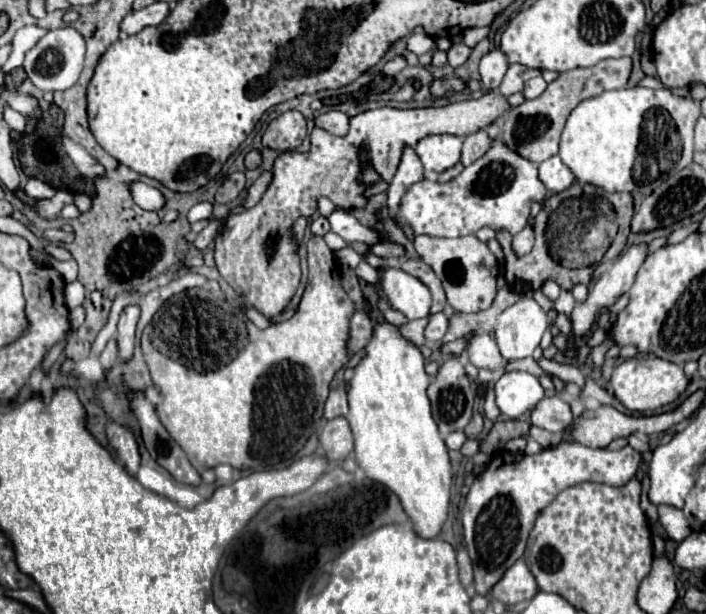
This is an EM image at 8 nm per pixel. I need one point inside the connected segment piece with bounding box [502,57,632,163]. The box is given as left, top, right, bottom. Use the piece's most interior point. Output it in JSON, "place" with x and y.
{"place":[532,129]}

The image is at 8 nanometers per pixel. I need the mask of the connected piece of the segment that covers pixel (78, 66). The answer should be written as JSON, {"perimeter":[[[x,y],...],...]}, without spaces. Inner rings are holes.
{"perimeter":[[[60,27],[48,31],[34,49],[26,53],[24,59],[24,71],[28,73],[28,79],[42,91],[60,91],[60,89],[70,89],[84,67],[84,53],[86,53],[86,43],[84,37],[74,29],[74,27]]]}

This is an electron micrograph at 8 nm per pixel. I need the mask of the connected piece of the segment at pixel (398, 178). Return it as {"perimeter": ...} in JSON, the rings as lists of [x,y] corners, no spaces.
{"perimeter":[[[404,147],[398,171],[396,171],[396,175],[394,175],[394,179],[390,181],[390,187],[388,187],[390,217],[396,215],[396,203],[400,203],[400,195],[404,195],[404,191],[420,179],[424,179],[424,167],[422,167],[416,151],[412,147]]]}

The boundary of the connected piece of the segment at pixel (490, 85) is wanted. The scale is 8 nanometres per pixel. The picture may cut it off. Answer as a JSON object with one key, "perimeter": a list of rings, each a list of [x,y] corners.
{"perimeter":[[[492,49],[480,61],[482,85],[490,91],[496,91],[502,83],[502,77],[504,77],[506,69],[508,69],[508,59],[504,59],[504,53],[500,49]]]}

